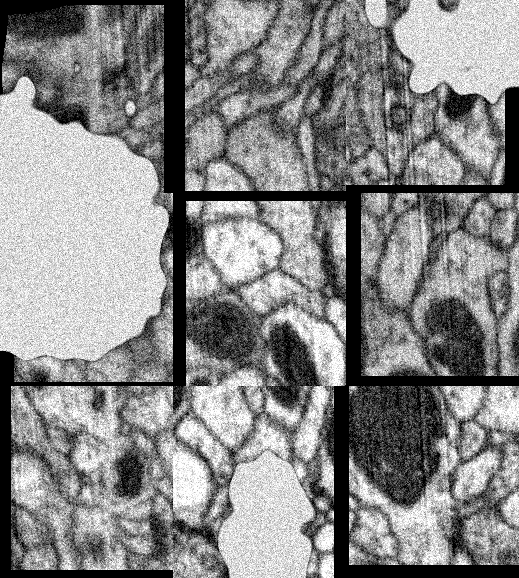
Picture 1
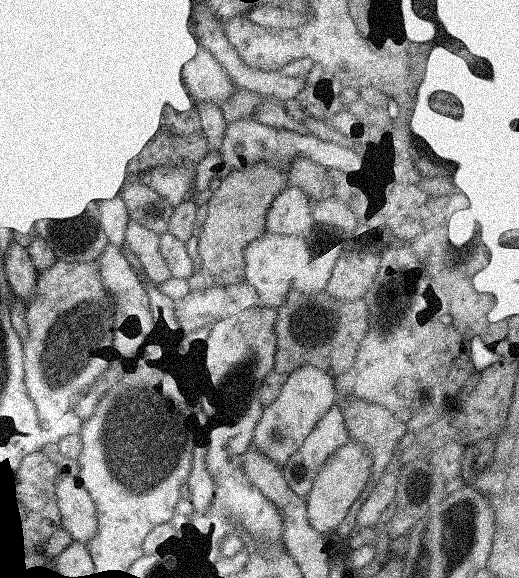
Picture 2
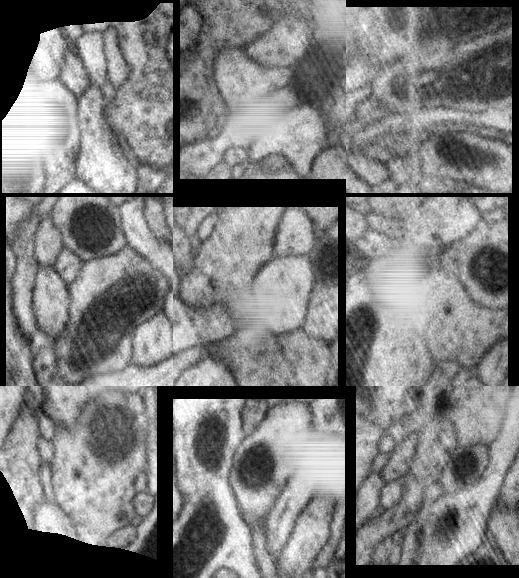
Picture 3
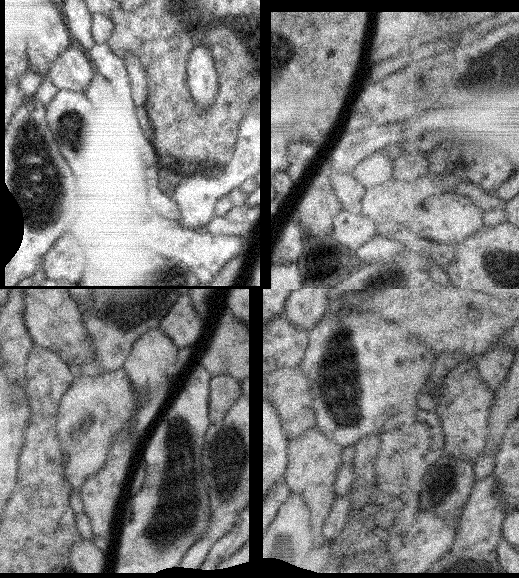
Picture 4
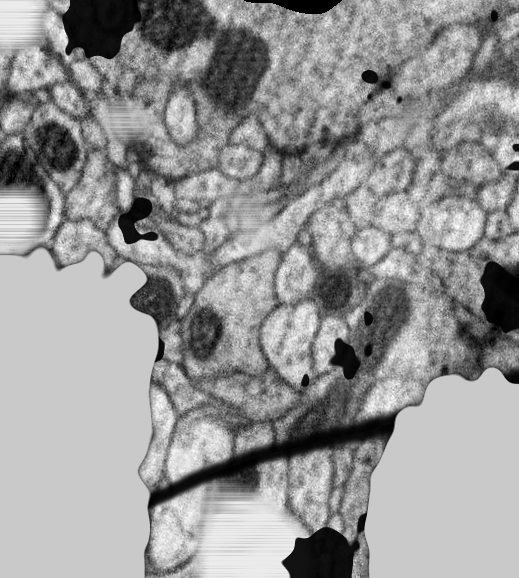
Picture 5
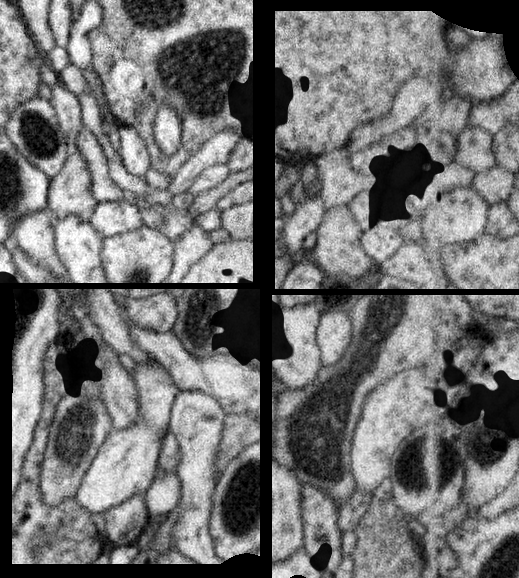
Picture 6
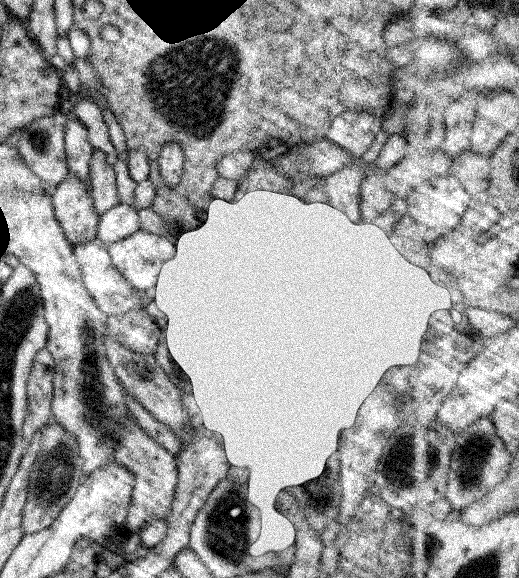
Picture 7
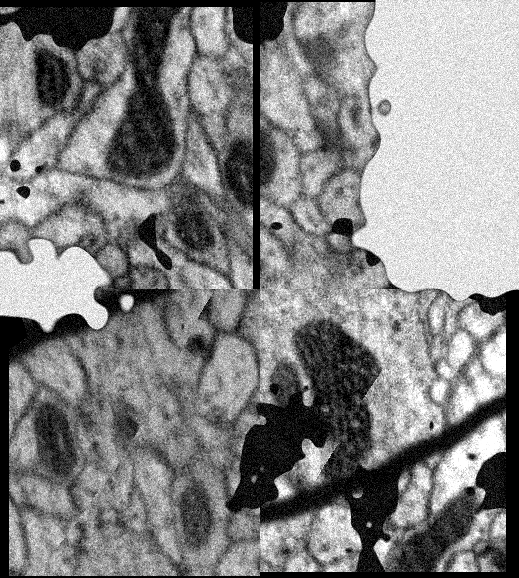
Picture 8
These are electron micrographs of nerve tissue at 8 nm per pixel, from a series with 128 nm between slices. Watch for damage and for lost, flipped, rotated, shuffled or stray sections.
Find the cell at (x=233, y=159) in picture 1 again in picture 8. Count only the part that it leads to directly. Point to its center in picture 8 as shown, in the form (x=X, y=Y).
(x=26, y=71)

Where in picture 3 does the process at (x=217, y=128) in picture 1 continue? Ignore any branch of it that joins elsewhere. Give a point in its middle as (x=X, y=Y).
(x=334, y=169)

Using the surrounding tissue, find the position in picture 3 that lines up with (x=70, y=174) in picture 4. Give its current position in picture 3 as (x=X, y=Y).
(x=49, y=172)

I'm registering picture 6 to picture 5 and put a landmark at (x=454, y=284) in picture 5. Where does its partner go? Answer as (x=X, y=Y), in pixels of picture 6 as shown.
(x=462, y=278)

